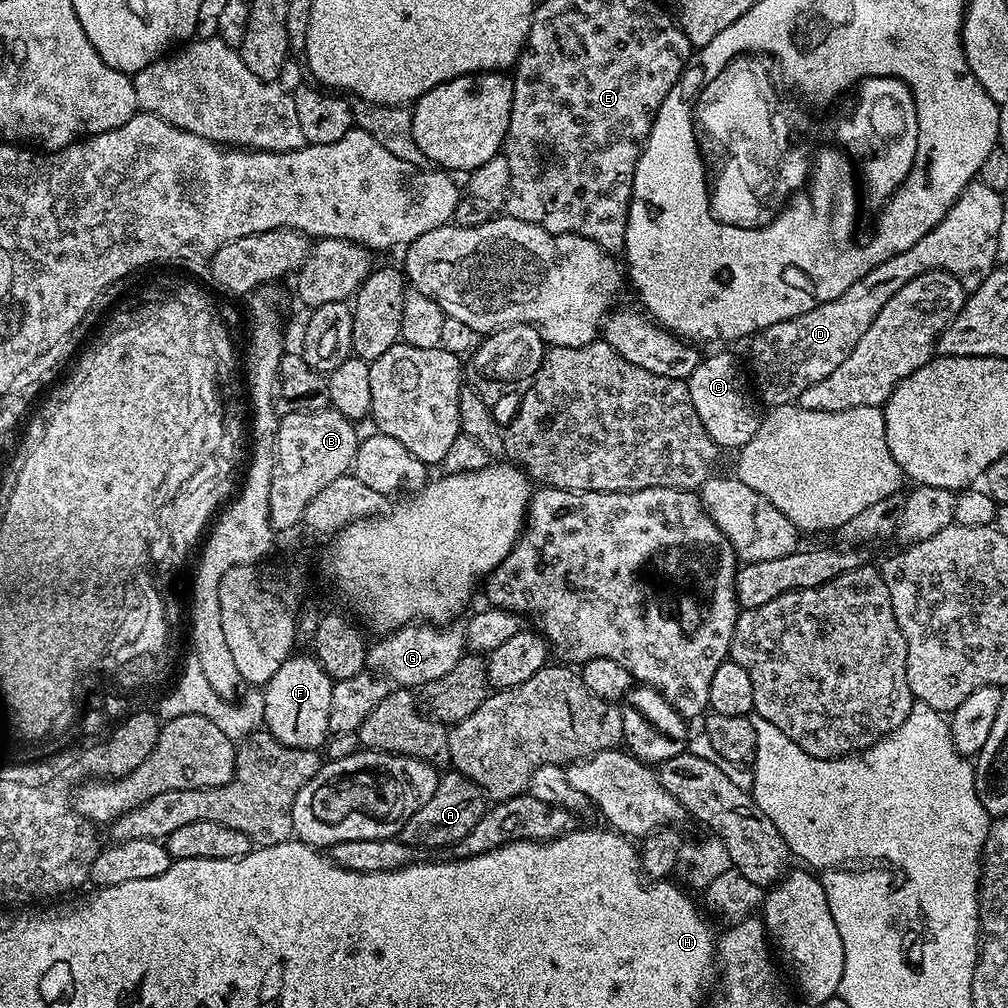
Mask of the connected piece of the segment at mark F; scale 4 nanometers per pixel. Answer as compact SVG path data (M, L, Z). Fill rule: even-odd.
M293 654L278 666L275 674L263 685L264 722L263 727L278 742L295 748L325 747L330 733L330 694L334 681L322 670L315 655L299 656Z

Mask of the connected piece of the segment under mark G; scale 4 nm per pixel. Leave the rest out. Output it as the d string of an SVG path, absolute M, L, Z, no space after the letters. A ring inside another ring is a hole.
M413 622L406 624L402 628L396 629L387 638L380 638L377 644L373 643L366 654L365 669L374 676L387 678L393 685L407 688L409 690L419 690L426 682L434 682L434 678L442 678L442 674L450 674L454 666L466 654L464 642L464 628L452 628L456 626L433 626L428 622Z

